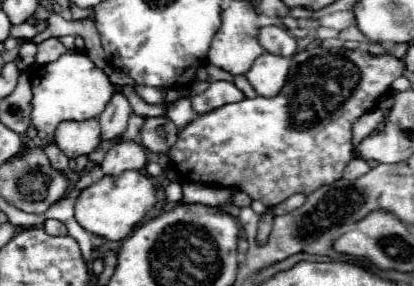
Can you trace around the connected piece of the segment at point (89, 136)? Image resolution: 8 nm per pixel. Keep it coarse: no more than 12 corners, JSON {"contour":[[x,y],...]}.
{"contour":[[97,119],[63,121],[55,145],[69,157],[101,143]]}

